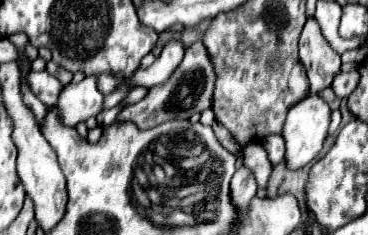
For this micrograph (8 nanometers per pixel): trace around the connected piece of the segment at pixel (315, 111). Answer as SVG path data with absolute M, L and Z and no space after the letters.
M309 94L289 110L283 128L283 138L287 146L287 168L303 168L319 154L327 138L329 124L331 108L321 96Z

